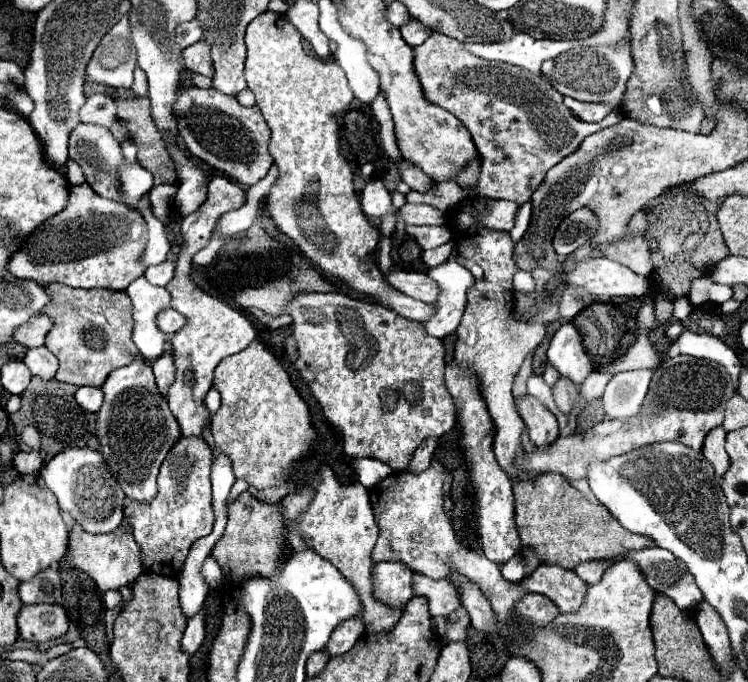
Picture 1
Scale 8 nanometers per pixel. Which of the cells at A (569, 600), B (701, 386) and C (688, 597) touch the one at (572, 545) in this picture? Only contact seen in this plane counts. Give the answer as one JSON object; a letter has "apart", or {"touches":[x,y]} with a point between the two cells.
{"A":{"touches":[557,565]},"B":{"touches":[557,473]},"C":{"touches":[633,550]}}

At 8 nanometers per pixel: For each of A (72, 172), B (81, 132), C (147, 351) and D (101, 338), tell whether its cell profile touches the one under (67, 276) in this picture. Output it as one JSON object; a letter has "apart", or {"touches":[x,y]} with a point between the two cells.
{"A":{"touches":[77,184]},"B":{"touches":[101,195]},"C":{"touches":[133,281]},"D":{"touches":[83,287]}}

